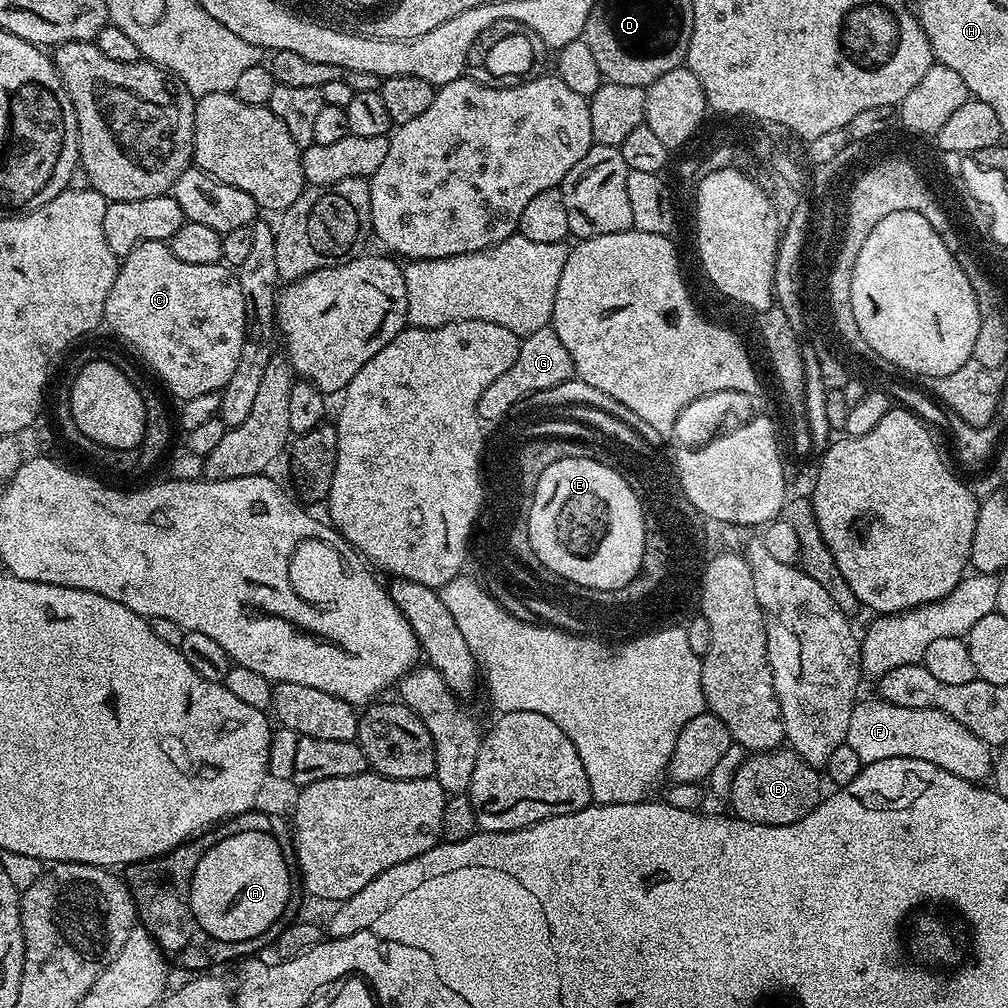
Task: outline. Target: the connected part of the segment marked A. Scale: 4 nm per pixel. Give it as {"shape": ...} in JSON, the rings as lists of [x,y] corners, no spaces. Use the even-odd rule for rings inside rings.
{"shape":[[[245,830],[241,836],[233,837],[230,842],[219,844],[209,853],[194,874],[192,888],[192,904],[194,915],[200,916],[203,929],[216,932],[223,940],[241,939],[248,935],[261,932],[267,924],[276,924],[287,906],[290,896],[290,874],[287,873],[282,850],[271,831],[252,832]]]}

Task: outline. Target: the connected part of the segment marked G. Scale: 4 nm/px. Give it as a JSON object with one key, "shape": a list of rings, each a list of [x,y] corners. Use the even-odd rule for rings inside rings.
{"shape":[[[550,326],[542,330],[534,330],[534,334],[523,337],[520,341],[518,358],[514,358],[514,366],[506,370],[482,390],[482,398],[478,398],[478,410],[481,421],[485,425],[500,420],[504,415],[511,413],[523,399],[537,394],[538,391],[549,390],[550,387],[559,386],[574,376],[576,367],[566,351],[566,346],[558,339],[558,334]]]}

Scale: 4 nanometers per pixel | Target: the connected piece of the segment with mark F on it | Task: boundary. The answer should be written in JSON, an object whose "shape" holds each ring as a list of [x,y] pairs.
{"shape":[[[879,698],[861,699],[852,705],[850,726],[846,730],[846,742],[854,754],[858,754],[861,765],[882,762],[882,758],[918,758],[922,762],[934,762],[934,766],[942,766],[942,770],[950,770],[963,780],[984,782],[991,777],[994,763],[994,752],[989,744],[982,742],[962,722],[954,722],[950,714],[942,714],[942,710],[933,708],[911,708],[910,706],[894,706]]]}

